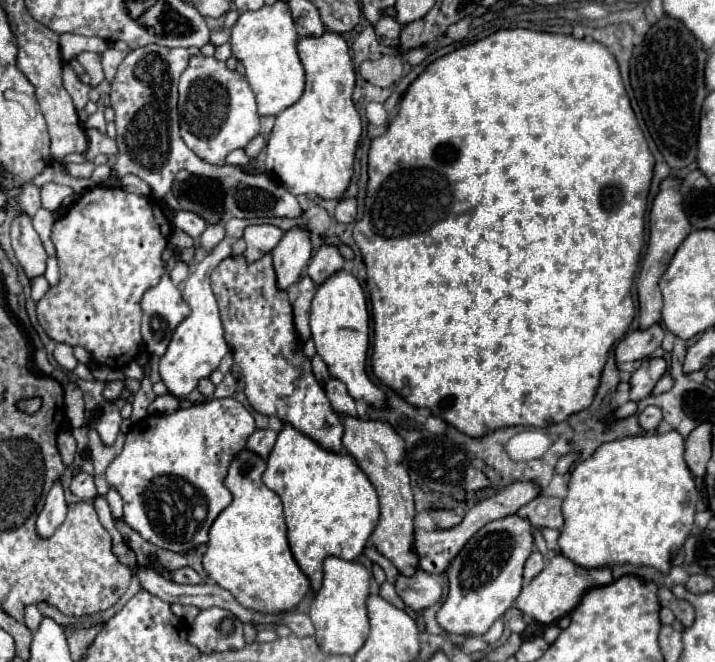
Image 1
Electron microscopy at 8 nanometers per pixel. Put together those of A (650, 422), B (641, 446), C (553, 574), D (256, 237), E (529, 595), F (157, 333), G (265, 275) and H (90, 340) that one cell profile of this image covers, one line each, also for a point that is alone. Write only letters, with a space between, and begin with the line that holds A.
A
B
C E
D
F
G
H

